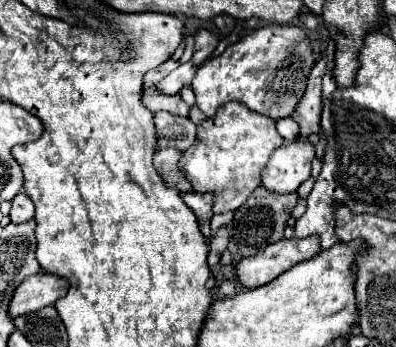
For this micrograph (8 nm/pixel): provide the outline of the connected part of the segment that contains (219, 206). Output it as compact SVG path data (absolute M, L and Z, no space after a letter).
M228 102L218 108L214 118L206 118L198 126L198 144L184 152L182 172L196 192L214 196L214 214L240 208L252 190L260 184L260 172L276 148L284 144L274 120L250 112L240 102Z

